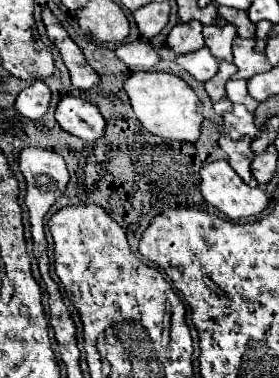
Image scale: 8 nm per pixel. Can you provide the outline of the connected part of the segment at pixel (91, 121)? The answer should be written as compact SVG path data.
M71 95L61 97L55 109L55 119L61 129L85 141L97 141L105 131L105 119L99 109L85 99Z

